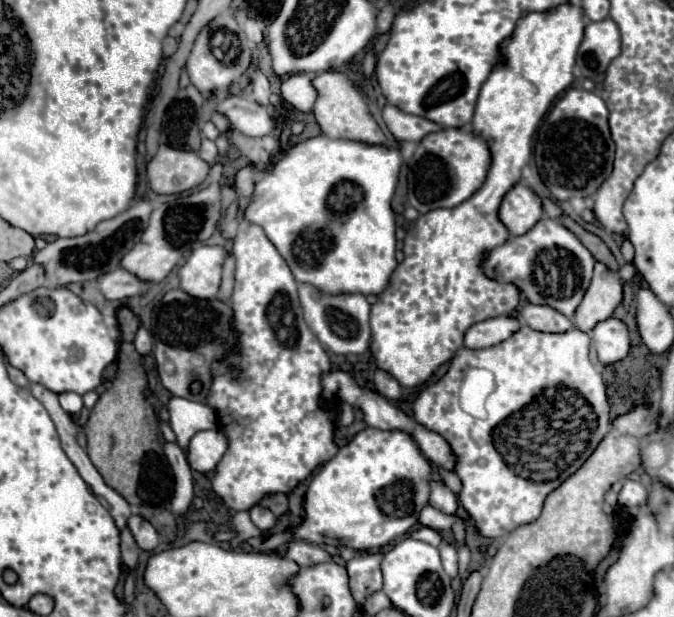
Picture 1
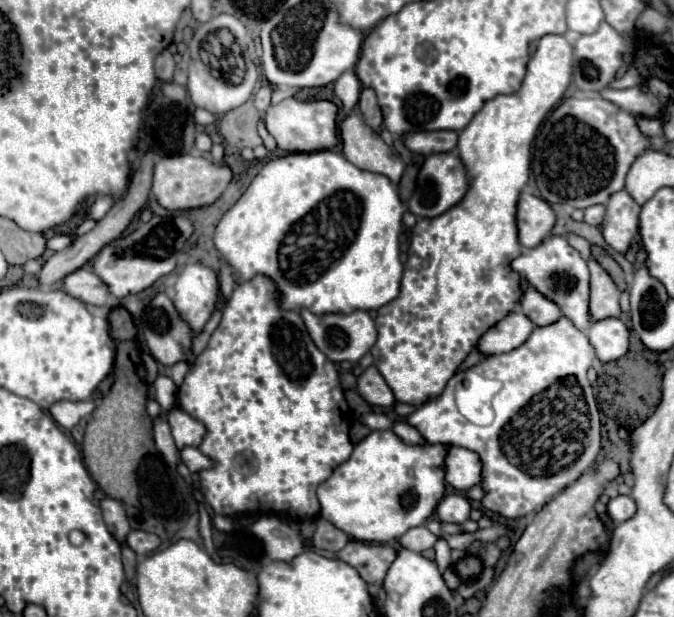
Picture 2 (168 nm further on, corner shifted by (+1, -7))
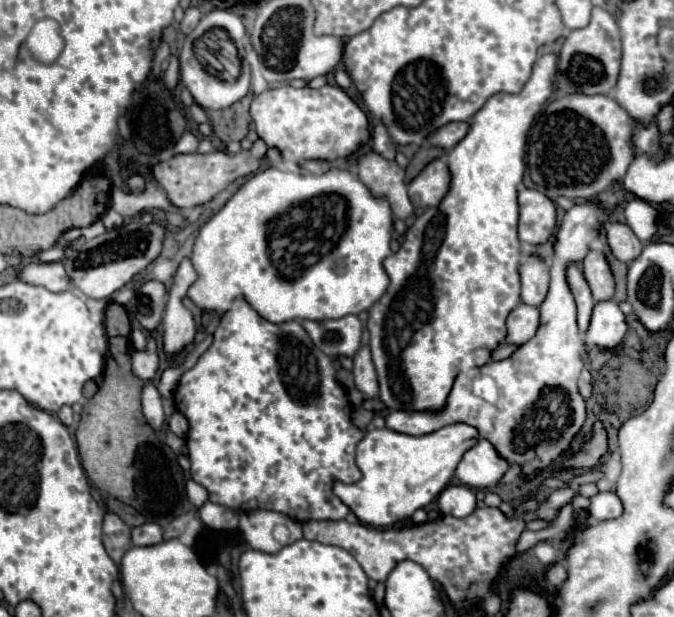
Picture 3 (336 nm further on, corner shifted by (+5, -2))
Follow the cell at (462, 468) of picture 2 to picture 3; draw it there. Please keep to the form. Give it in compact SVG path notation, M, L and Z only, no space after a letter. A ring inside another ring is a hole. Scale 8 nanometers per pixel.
M480 439L458 463L456 477L470 487L494 487L500 483L510 463L496 453L496 447L488 439Z

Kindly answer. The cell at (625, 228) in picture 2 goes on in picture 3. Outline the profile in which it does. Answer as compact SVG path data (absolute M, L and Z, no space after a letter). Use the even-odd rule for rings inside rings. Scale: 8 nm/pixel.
M606 225L608 247L618 261L630 263L642 253L642 243L628 225Z

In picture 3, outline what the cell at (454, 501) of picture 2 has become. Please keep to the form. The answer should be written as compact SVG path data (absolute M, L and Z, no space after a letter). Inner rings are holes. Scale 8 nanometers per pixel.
M448 485L438 497L438 509L442 515L468 517L476 509L476 495L466 485Z

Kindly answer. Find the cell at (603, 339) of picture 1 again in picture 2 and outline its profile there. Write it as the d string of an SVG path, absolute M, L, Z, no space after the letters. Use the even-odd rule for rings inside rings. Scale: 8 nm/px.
M604 318L590 326L588 338L596 350L598 360L614 362L628 352L628 328L620 318Z

